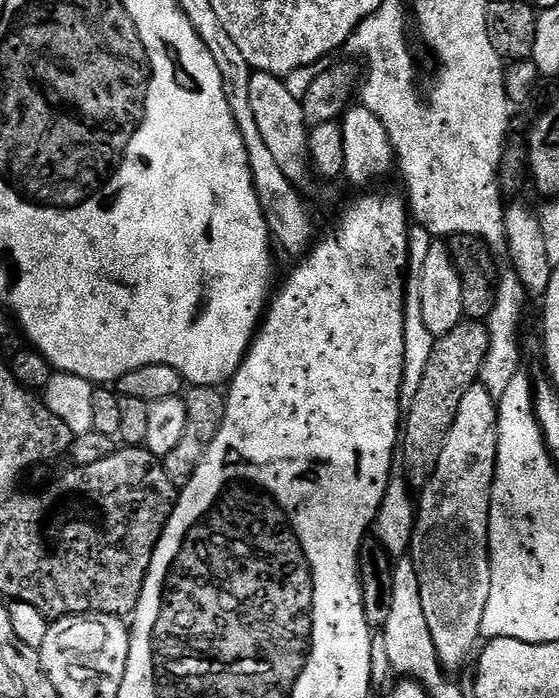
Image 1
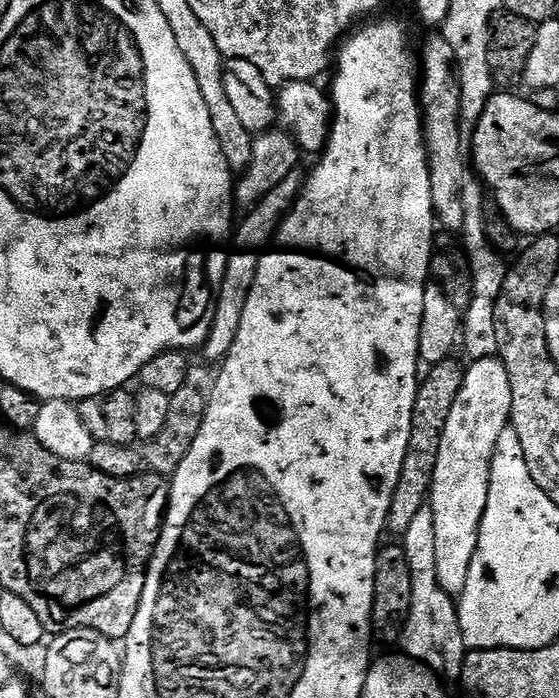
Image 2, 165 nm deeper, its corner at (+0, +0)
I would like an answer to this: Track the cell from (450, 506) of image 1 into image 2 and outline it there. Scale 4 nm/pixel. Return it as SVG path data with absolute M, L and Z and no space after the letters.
M496 356L471 361L464 369L462 390L458 390L458 398L454 398L454 406L450 406L446 430L442 430L438 466L434 466L430 493L438 582L442 582L442 590L454 598L459 597L466 586L466 574L470 574L470 562L474 558L474 550L478 550L486 498L490 498L494 446L498 446L498 437L510 426L511 418L510 374L506 374L506 366Z

